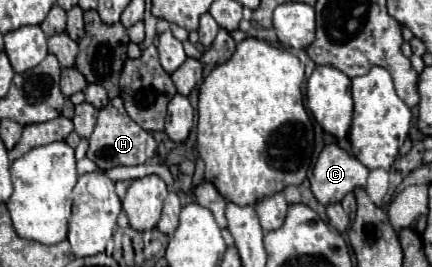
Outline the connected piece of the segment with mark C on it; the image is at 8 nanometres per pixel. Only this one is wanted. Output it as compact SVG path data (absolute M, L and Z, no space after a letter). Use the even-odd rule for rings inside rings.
M329 143L323 147L323 151L315 163L313 177L311 177L311 191L317 197L317 201L323 205L339 203L349 191L355 191L357 187L365 189L367 175L369 175L369 169L363 163L359 163L353 155L343 151L337 143Z

